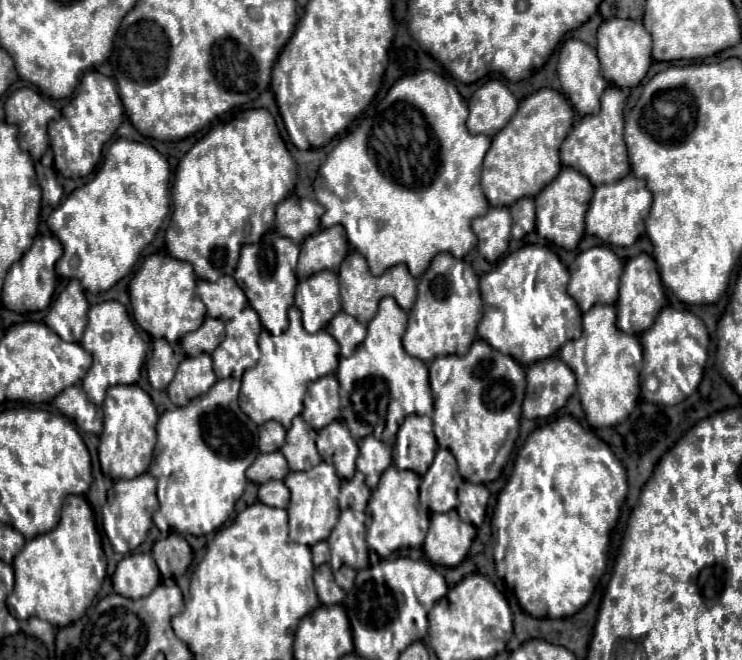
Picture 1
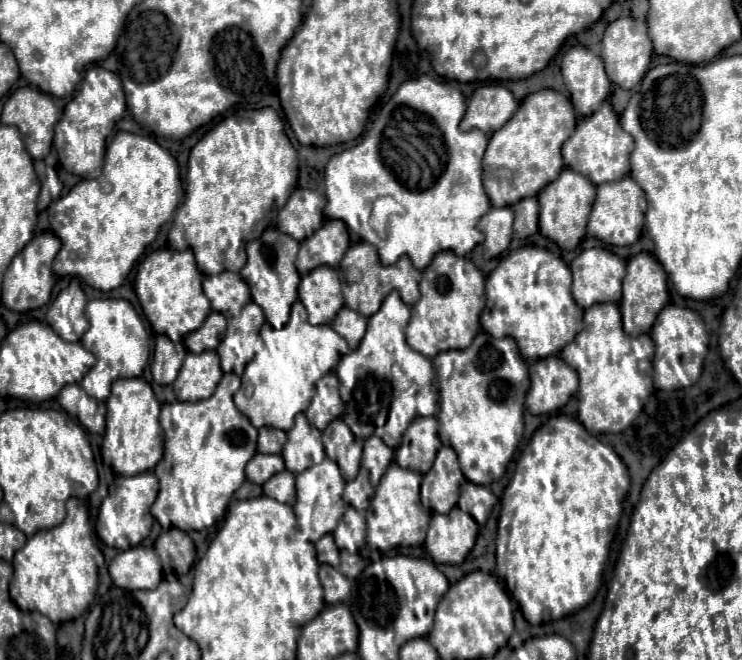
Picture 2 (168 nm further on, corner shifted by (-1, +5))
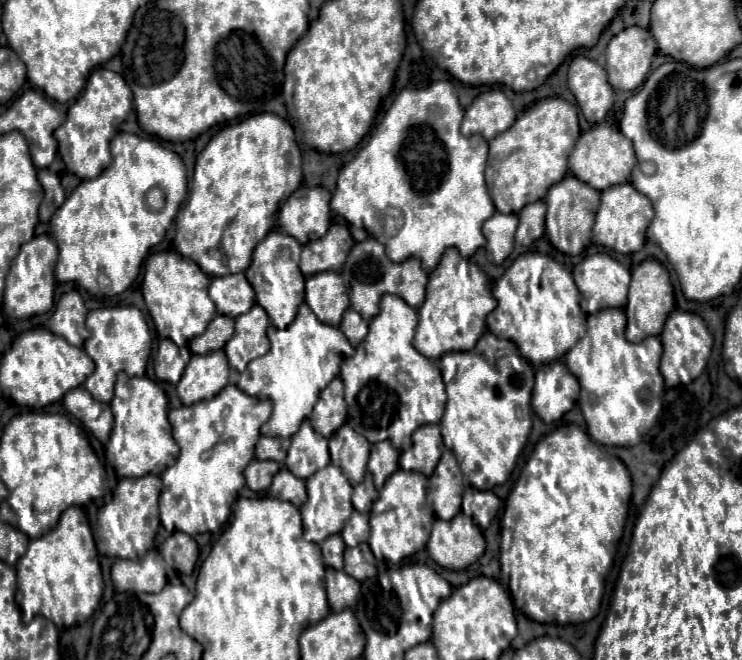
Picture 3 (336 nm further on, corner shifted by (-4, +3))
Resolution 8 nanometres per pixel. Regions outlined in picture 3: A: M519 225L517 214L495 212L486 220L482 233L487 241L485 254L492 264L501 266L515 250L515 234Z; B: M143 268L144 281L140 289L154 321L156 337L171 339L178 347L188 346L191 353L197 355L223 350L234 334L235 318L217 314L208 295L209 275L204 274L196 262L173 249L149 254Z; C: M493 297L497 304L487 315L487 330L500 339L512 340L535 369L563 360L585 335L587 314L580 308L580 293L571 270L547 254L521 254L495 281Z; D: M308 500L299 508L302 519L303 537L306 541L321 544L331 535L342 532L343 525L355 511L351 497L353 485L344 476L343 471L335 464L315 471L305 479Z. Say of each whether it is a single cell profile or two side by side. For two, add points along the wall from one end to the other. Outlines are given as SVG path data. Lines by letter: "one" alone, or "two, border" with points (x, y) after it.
A: one
B: two, border (217, 314), (203, 331), (189, 342), (188, 346)
C: one
D: one

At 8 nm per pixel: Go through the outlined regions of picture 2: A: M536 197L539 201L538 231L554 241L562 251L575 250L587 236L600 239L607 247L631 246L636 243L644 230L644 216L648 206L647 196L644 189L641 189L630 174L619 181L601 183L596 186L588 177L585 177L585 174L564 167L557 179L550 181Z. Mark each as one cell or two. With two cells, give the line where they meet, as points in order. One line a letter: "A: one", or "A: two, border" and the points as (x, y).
A: two, border (596, 186), (595, 196), (589, 210), (585, 228), (587, 235)

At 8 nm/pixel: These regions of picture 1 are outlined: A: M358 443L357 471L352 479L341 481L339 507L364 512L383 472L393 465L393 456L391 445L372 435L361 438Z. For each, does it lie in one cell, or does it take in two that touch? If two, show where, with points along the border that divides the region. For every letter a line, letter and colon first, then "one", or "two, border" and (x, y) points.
A: two, border (357, 471), (364, 476), (364, 482), (371, 491)

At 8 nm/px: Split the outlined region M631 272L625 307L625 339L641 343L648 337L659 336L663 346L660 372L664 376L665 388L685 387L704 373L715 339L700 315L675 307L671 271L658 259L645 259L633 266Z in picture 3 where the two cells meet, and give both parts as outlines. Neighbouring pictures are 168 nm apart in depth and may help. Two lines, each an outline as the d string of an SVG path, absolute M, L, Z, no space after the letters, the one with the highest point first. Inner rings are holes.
M645 259L640 264L631 268L631 283L627 295L625 315L627 326L625 326L625 339L632 343L641 343L643 339L651 336L660 336L666 318L675 310L675 297L671 271L662 265L658 259Z
M675 308L675 310L672 311L672 314L668 315L668 318L666 318L663 330L659 337L663 346L660 372L664 376L665 388L685 387L704 373L707 361L709 360L709 357L711 357L710 354L715 339L708 330L706 322L703 321L700 315Z

